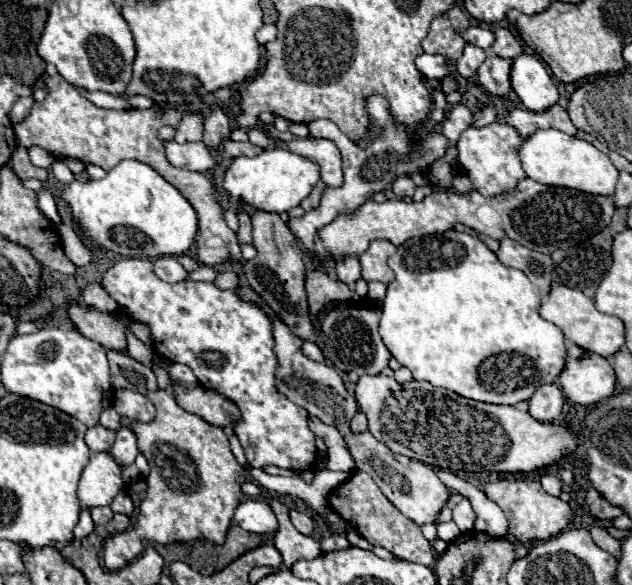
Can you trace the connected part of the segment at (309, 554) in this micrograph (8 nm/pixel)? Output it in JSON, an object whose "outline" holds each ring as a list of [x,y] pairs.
{"outline":[[[272,500],[270,506],[272,506],[272,510],[276,512],[276,518],[278,518],[278,522],[280,522],[280,528],[278,528],[278,532],[274,534],[274,546],[276,546],[278,552],[282,554],[284,566],[286,566],[286,568],[292,568],[292,564],[298,562],[298,560],[302,560],[302,558],[304,558],[304,560],[318,558],[318,556],[322,554],[320,542],[314,540],[312,536],[300,534],[300,532],[292,526],[292,522],[290,522],[290,518],[288,518],[288,510],[290,510],[290,508],[288,508],[286,504],[282,504],[280,500]]]}

